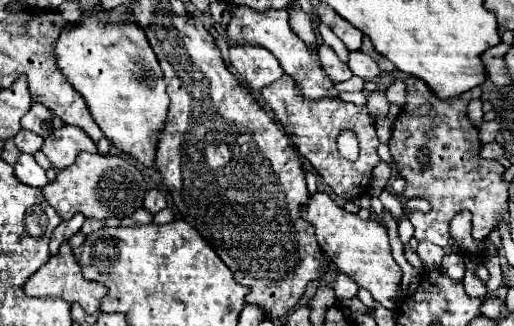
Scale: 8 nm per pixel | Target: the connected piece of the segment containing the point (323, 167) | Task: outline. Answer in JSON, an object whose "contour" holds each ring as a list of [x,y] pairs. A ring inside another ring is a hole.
{"contour":[[[283,75],[279,83],[269,85],[261,91],[265,103],[273,111],[275,119],[283,125],[285,133],[291,137],[297,151],[315,167],[315,171],[325,179],[325,183],[345,201],[361,197],[369,191],[371,185],[371,171],[381,161],[377,155],[379,139],[375,133],[375,119],[367,111],[367,107],[359,107],[353,103],[345,103],[341,99],[307,99],[299,87],[295,87],[295,81],[289,75]],[[341,129],[351,129],[359,137],[359,159],[347,161],[337,151],[337,135]]]}

